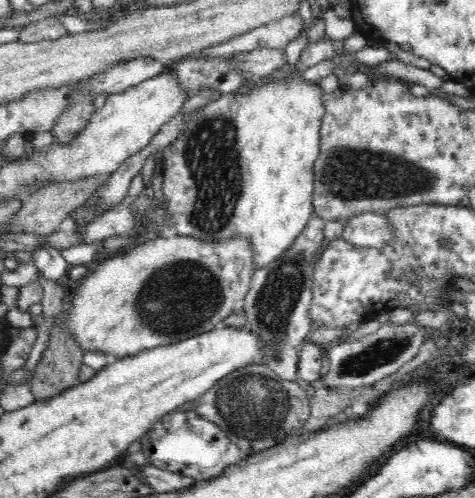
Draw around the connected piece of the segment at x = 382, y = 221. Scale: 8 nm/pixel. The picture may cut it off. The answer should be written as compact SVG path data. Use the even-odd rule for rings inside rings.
M365 212L345 220L341 237L359 247L380 248L395 236L384 213Z

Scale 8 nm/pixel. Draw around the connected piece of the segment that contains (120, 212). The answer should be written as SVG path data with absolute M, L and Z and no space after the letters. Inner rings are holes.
M138 173L132 178L123 202L96 217L84 228L82 242L87 244L99 243L114 235L129 235L136 228L137 223L134 214L132 214L131 205L138 198L143 187L143 176Z

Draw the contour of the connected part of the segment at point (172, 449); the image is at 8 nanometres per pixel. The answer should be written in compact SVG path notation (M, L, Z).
M170 412L152 424L152 428L142 436L142 450L147 463L167 472L190 476L196 481L208 481L220 476L225 468L238 464L242 453L226 437L226 434L212 422L196 412Z

